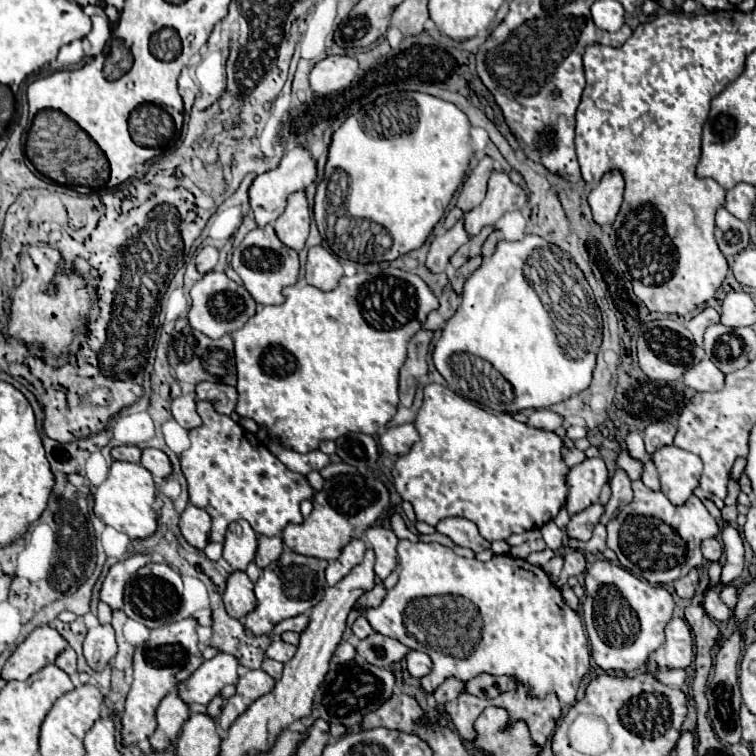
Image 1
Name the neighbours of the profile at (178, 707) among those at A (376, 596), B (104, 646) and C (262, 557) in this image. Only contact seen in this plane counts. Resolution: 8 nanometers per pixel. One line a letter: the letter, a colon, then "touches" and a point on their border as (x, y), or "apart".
A: apart
B: apart
C: apart

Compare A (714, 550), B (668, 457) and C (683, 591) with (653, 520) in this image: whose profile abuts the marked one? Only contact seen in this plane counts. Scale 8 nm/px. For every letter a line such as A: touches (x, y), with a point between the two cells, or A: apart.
A: touches (700, 545)
B: touches (672, 502)
C: touches (684, 575)

